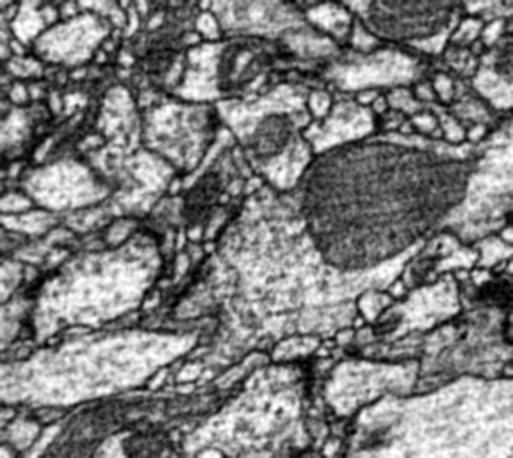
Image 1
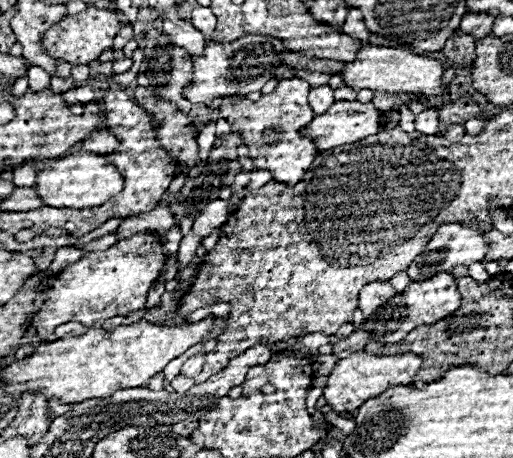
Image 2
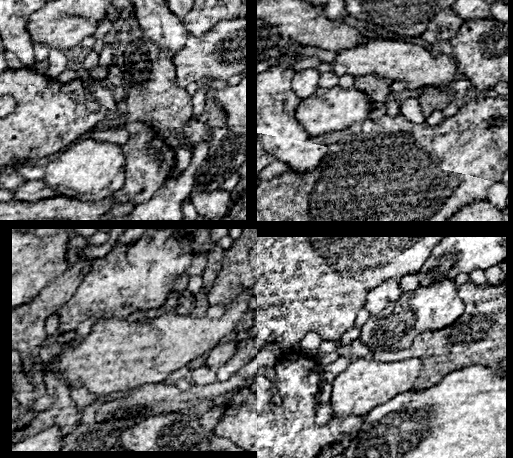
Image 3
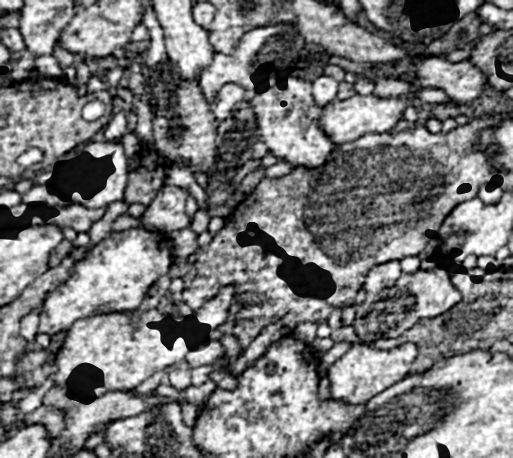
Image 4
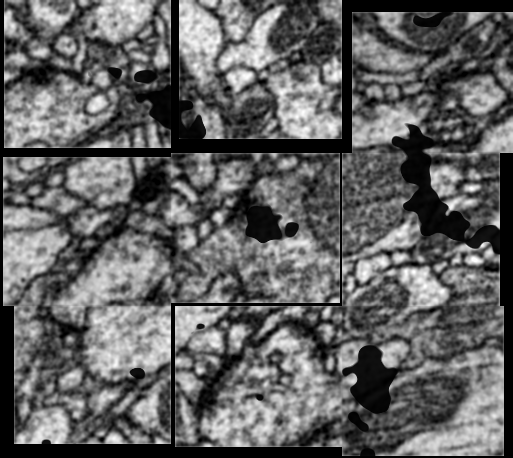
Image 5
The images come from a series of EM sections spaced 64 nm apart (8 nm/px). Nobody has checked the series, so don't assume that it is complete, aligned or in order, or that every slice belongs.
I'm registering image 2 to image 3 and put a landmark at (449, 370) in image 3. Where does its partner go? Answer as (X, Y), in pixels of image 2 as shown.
(445, 360)

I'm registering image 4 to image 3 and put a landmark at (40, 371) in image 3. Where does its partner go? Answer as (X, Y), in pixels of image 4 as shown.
(17, 375)

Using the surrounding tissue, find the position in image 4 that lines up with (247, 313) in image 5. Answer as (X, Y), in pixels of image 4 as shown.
(243, 324)

